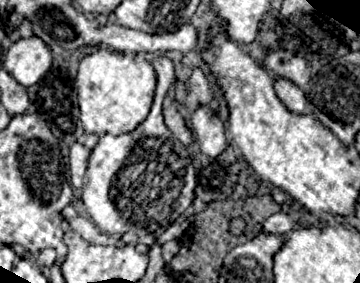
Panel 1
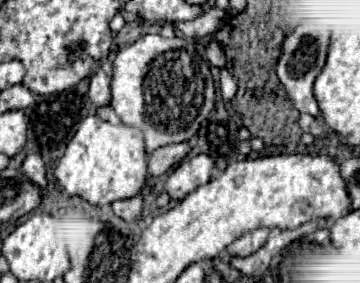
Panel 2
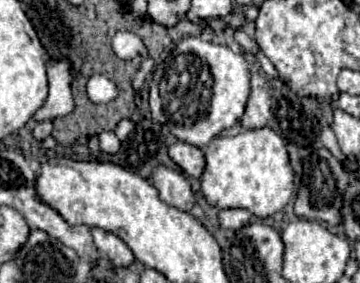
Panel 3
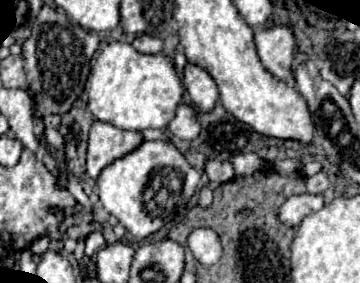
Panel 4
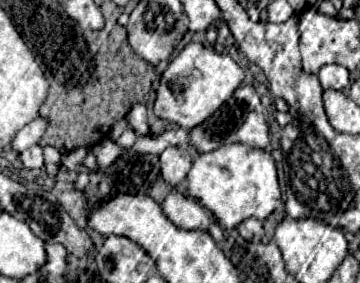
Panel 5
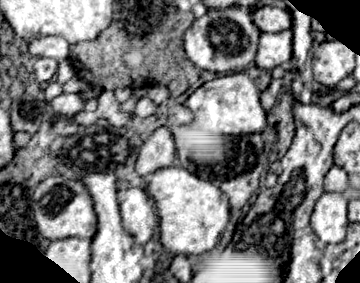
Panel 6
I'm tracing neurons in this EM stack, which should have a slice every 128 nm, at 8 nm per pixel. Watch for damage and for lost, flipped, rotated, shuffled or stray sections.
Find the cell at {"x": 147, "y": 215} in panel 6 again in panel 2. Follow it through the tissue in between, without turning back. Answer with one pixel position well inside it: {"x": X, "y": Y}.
{"x": 189, "y": 175}

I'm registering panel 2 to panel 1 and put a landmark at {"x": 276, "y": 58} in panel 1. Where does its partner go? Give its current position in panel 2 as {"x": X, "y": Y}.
{"x": 224, "y": 260}

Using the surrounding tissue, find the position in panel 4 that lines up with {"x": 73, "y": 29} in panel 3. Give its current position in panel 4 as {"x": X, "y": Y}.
{"x": 249, "y": 280}

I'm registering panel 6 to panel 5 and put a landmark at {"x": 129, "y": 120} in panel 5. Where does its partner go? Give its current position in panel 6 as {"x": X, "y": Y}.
{"x": 152, "y": 94}

